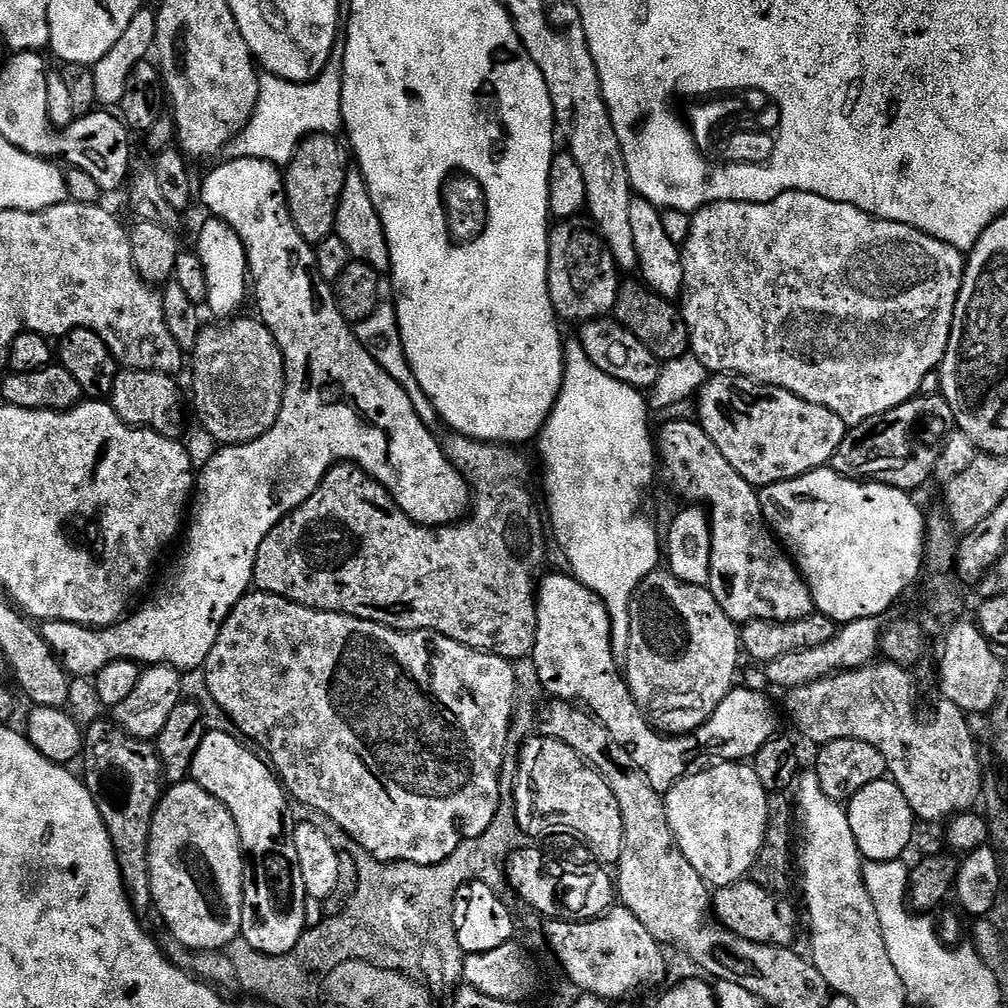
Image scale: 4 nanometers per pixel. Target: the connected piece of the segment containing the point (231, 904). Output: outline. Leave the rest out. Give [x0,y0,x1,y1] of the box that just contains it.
[149,782,244,951]

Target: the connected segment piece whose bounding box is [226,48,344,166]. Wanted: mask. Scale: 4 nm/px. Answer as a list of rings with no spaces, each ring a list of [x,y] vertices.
[[[333,49],[324,73],[307,84],[295,84],[271,74],[261,75],[256,109],[248,119],[248,125],[228,145],[227,155],[232,158],[258,158],[277,166],[286,166],[305,136],[337,135],[344,123],[341,110],[343,58],[343,49]]]

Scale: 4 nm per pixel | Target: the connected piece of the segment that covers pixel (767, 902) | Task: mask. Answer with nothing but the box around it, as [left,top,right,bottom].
[710,878,802,948]

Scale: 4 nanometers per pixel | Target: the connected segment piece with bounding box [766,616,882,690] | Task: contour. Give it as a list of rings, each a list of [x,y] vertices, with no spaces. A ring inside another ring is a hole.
[[[874,616],[841,624],[828,642],[822,642],[820,646],[810,646],[810,650],[794,650],[790,654],[782,654],[782,658],[774,658],[766,665],[768,680],[776,688],[791,690],[812,680],[820,680],[823,676],[831,676],[833,672],[848,672],[851,668],[862,668],[877,659],[881,631],[881,621]]]

